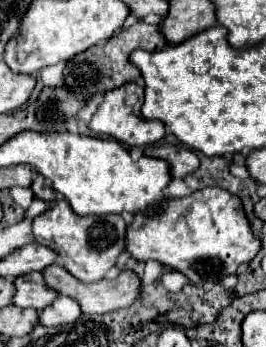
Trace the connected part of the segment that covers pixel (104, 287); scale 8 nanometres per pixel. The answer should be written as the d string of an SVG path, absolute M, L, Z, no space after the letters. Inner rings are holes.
M49 265L45 271L45 281L49 287L53 287L55 291L73 297L75 301L79 301L81 311L85 315L93 315L93 313L109 313L115 309L125 309L129 305L133 305L139 297L141 297L141 279L135 271L121 271L115 279L101 279L97 283L83 283L77 277L71 277L71 273L67 273L61 265Z

